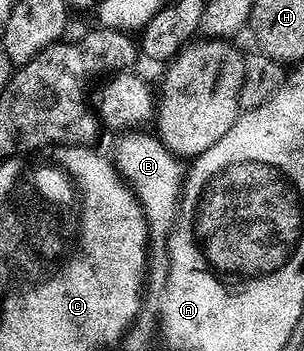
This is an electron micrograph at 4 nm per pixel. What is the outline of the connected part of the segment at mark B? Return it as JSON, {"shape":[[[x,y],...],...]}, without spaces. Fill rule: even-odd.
{"shape":[[[131,129],[119,139],[115,147],[113,162],[119,178],[130,188],[143,211],[143,220],[147,223],[149,240],[149,270],[151,283],[155,289],[161,289],[167,283],[167,237],[175,223],[175,212],[179,207],[179,192],[183,190],[185,167],[180,156],[165,149],[161,140],[154,134],[146,135],[143,129]]]}

